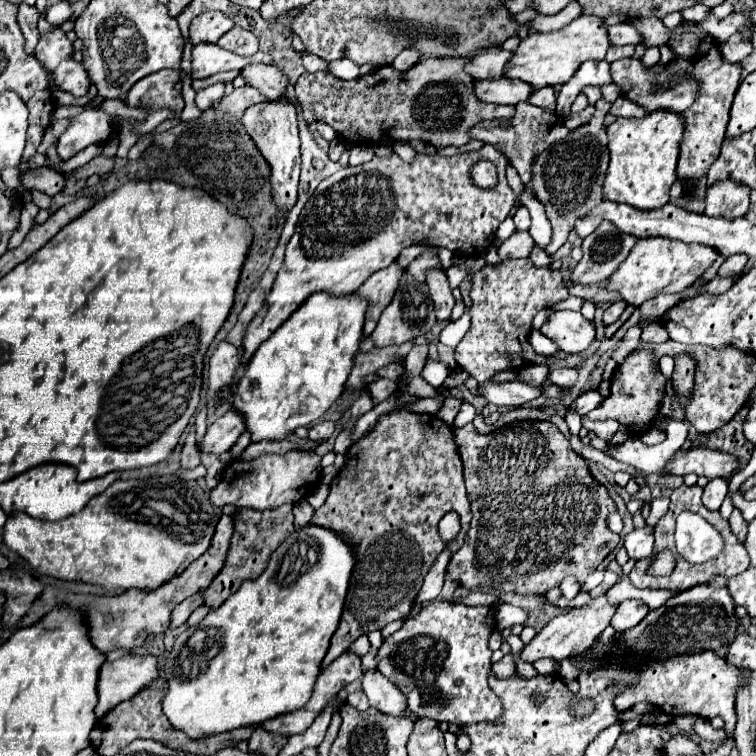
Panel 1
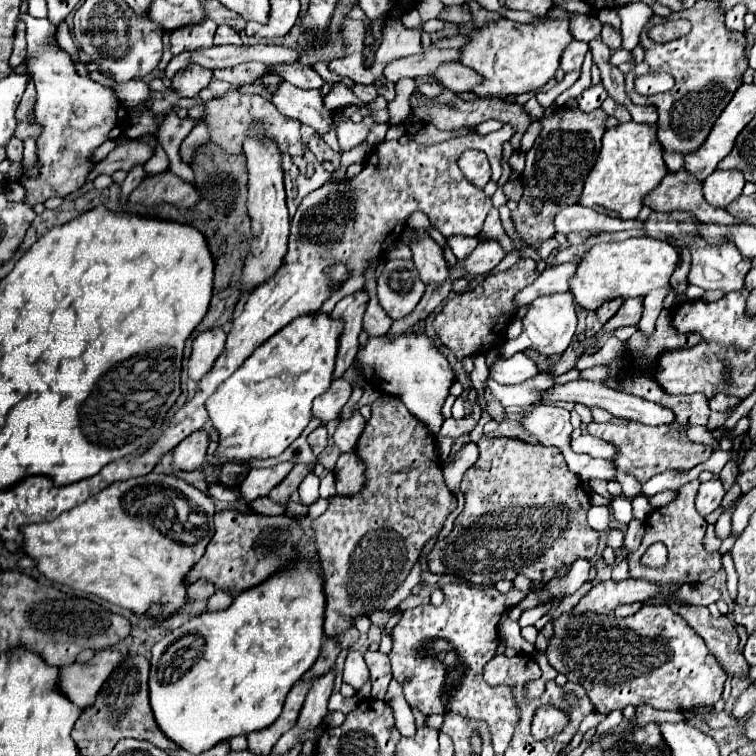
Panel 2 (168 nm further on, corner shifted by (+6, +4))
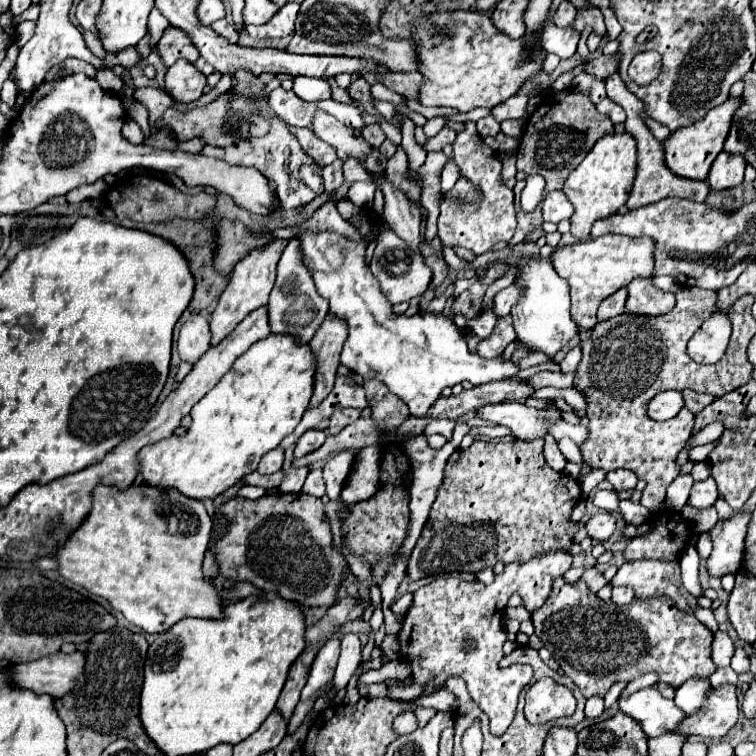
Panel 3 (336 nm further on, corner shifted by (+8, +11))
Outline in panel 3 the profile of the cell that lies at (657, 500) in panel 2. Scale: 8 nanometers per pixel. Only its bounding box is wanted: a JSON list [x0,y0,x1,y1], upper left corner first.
[665,474,694,512]

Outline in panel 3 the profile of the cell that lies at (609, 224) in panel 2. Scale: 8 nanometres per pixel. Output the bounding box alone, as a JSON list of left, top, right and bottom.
[542,191,574,223]

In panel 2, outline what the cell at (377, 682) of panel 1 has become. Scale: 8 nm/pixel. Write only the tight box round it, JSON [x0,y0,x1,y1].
[342,650,370,690]

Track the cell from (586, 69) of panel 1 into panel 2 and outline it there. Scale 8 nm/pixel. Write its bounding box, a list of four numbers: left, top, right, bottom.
[560,40,588,72]

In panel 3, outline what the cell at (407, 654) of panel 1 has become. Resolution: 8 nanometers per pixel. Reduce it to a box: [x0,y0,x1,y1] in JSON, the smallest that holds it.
[398,551,572,737]

